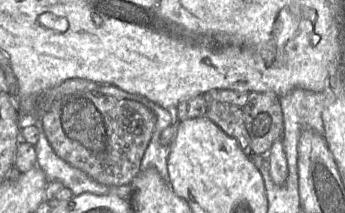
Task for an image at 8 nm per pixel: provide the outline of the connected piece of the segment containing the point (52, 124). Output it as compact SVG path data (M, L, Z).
M76 92L53 99L50 109L42 116L41 126L54 153L72 167L108 187L131 185L140 173L143 155L151 141L156 117L145 105L130 99Z

